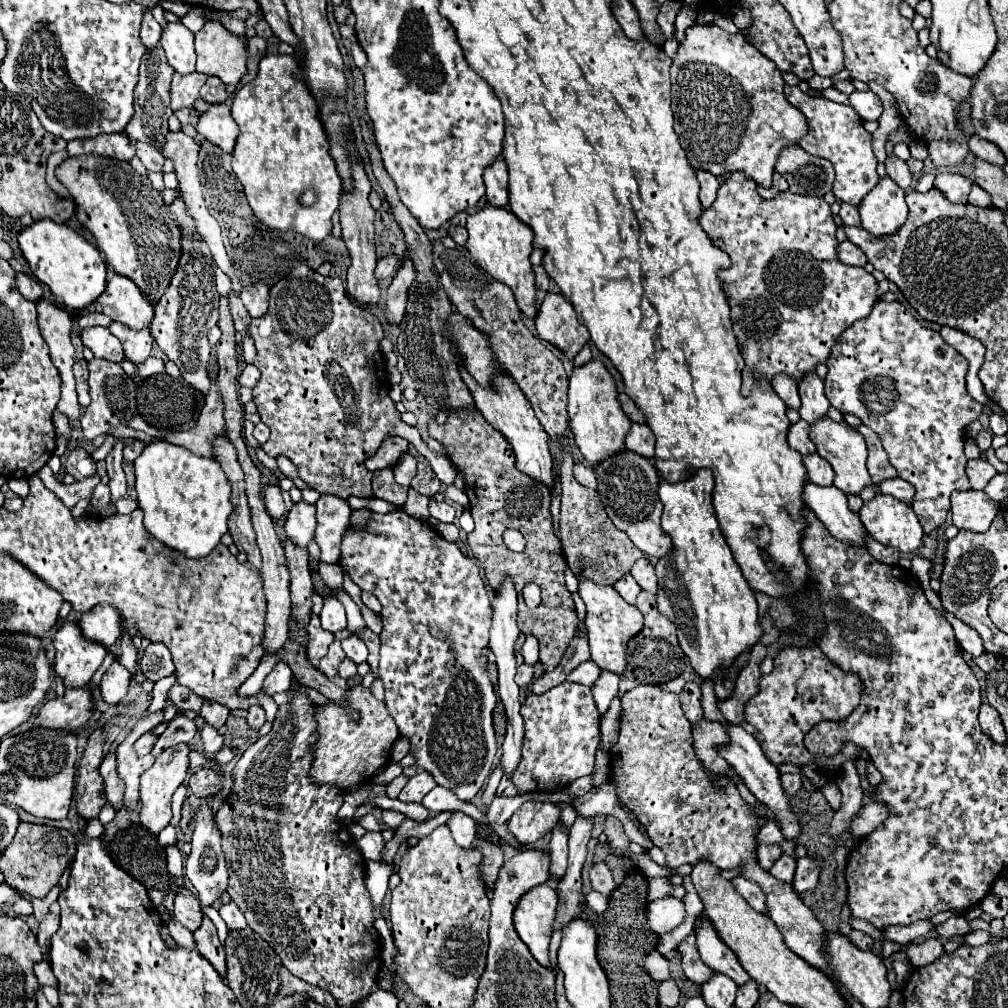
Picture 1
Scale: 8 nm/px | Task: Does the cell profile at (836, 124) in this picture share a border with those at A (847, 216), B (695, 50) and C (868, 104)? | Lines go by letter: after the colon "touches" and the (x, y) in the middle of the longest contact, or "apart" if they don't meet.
A: touches (849, 202)
B: touches (799, 110)
C: touches (856, 113)

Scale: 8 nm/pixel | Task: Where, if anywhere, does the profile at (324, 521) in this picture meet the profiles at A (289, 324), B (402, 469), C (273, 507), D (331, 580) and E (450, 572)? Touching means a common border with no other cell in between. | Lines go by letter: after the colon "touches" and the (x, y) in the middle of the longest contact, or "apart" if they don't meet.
A: touches (334, 494)
B: apart
C: apart
D: touches (326, 562)
E: touches (341, 542)

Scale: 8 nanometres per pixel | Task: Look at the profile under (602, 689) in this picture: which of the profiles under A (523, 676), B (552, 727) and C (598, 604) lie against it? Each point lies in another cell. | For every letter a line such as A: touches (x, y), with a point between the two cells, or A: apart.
A: apart
B: touches (595, 702)
C: touches (611, 672)

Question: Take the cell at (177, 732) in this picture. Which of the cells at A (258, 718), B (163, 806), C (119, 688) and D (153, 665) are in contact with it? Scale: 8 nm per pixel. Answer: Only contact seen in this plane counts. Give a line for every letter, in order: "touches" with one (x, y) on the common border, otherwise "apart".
A: apart
B: touches (171, 747)
C: apart
D: apart

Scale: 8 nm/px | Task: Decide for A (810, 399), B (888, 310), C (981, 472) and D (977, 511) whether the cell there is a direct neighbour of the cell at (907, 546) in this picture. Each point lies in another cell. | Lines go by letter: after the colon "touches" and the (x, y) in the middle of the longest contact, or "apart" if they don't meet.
A: apart
B: touches (918, 520)
C: apart
D: apart

